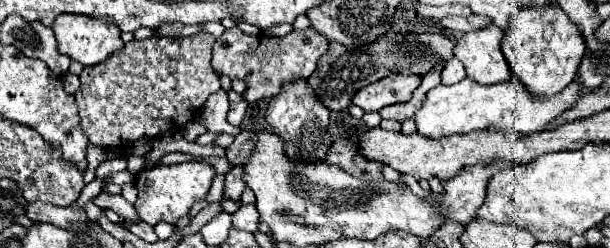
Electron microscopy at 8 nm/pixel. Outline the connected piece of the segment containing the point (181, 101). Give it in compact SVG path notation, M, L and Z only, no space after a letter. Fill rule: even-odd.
M199 31L191 37L149 37L145 41L129 41L123 45L119 53L113 53L103 63L85 67L81 71L81 87L75 93L79 115L81 115L81 129L85 131L87 139L99 147L123 147L137 139L163 135L171 129L181 127L181 117L193 119L195 109L203 107L209 95L221 89L219 77L211 69L211 49L215 37L207 31Z

